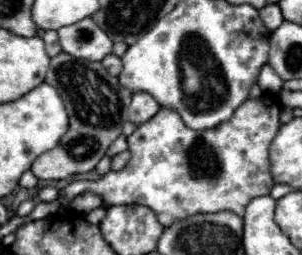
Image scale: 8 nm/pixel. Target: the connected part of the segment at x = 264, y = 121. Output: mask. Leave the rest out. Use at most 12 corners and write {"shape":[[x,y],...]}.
{"shape":[[247,98],[215,128],[161,108],[131,160],[71,182],[163,226],[269,194],[279,106]]}

